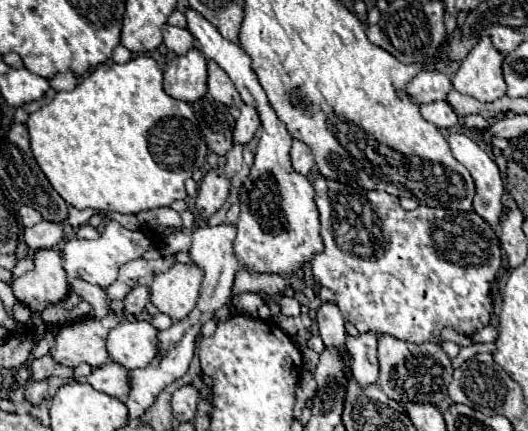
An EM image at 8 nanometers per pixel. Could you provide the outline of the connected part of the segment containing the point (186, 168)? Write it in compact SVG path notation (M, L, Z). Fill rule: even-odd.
M136 55L124 65L98 65L74 87L74 91L56 93L50 105L32 113L26 127L32 153L58 195L76 209L96 209L104 213L140 213L146 209L168 207L176 199L186 199L184 181L192 177L200 157L206 161L208 151L200 151L204 137L196 127L192 107L164 93L162 71L150 55Z

